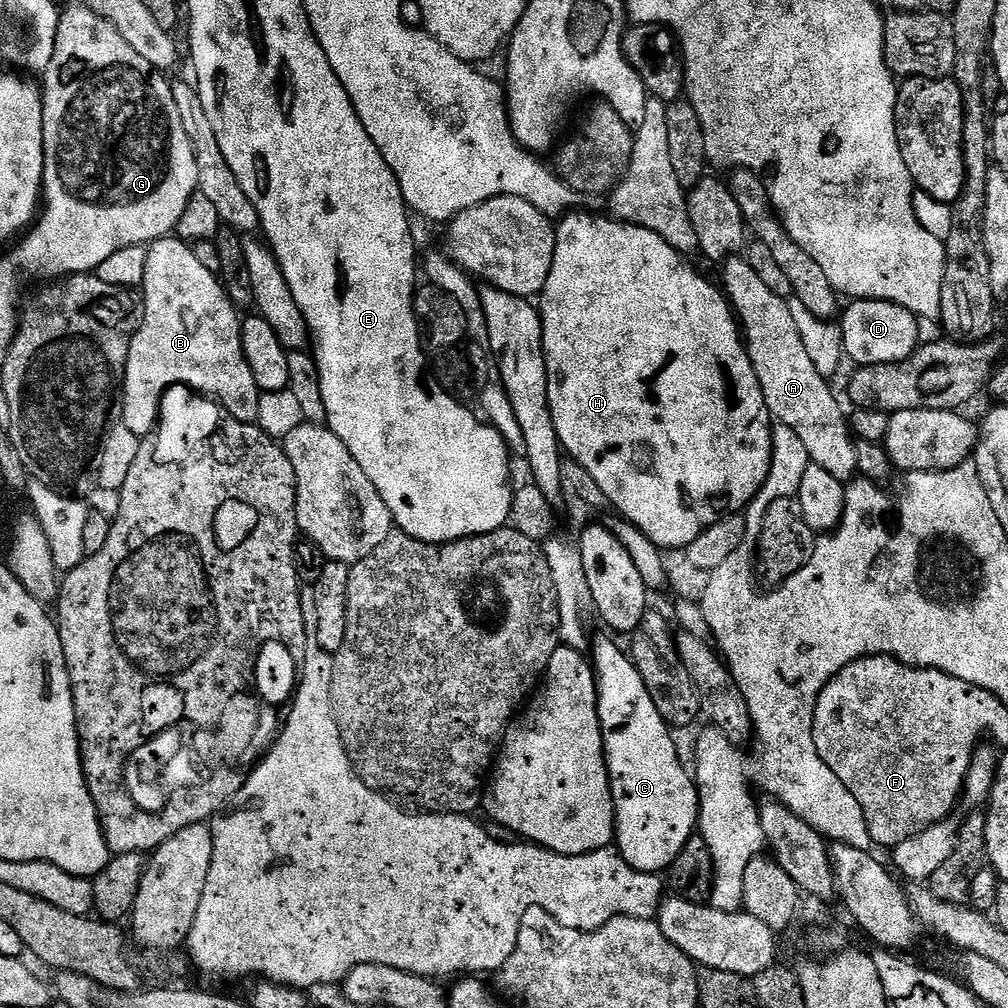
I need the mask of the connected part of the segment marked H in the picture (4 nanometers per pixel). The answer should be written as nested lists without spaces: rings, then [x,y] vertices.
[[[579,210],[567,213],[555,225],[555,230],[554,266],[550,270],[550,278],[546,278],[546,286],[543,292],[538,297],[538,307],[542,318],[542,330],[544,331],[544,357],[546,358],[546,370],[548,371],[550,414],[554,418],[554,430],[558,430],[561,449],[571,459],[578,461],[582,466],[586,466],[590,478],[594,478],[594,482],[598,482],[598,486],[602,486],[602,491],[606,493],[609,505],[613,509],[616,507],[615,511],[623,516],[625,520],[629,520],[631,524],[638,526],[638,530],[642,530],[642,534],[646,534],[646,538],[650,538],[650,542],[657,544],[661,550],[687,549],[688,544],[694,542],[694,538],[698,538],[698,534],[702,534],[710,526],[714,526],[726,516],[743,513],[748,505],[752,503],[753,498],[762,490],[762,486],[769,483],[772,476],[772,429],[774,421],[772,415],[768,413],[766,398],[762,398],[762,386],[758,382],[758,374],[754,374],[754,366],[748,357],[748,349],[742,339],[742,332],[738,327],[738,321],[732,311],[732,306],[717,285],[715,288],[706,277],[699,276],[684,261],[687,259],[681,253],[676,252],[674,246],[670,246],[670,242],[666,242],[666,238],[658,238],[658,234],[654,234],[654,230],[646,230],[642,226],[634,226],[633,224],[623,224],[621,220],[613,220],[611,215],[608,214],[593,214]]]

